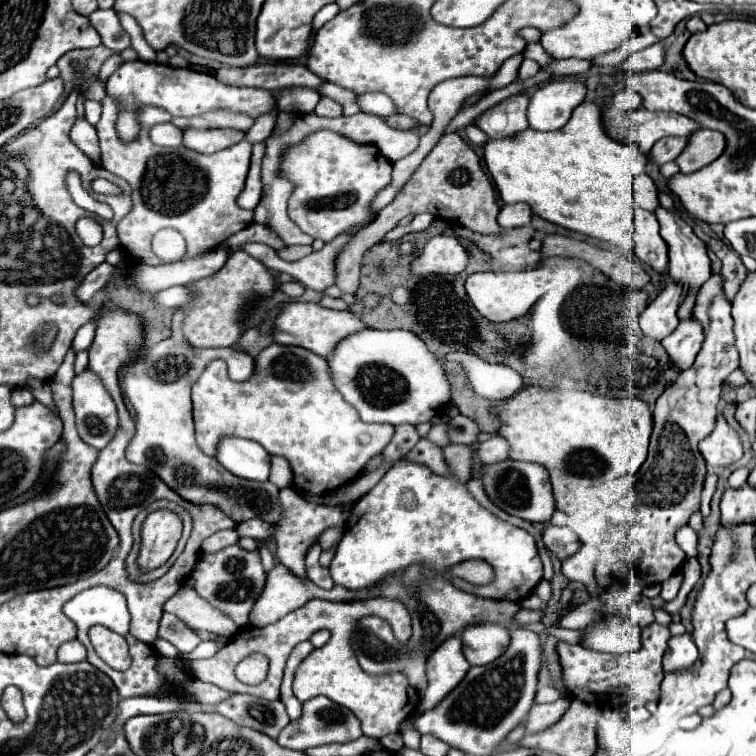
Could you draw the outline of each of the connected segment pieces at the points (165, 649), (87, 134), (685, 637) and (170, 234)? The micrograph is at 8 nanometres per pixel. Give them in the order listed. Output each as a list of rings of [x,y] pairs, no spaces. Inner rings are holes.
[[[158,638],[153,643],[153,647],[161,656],[177,658],[179,655],[179,651],[176,649],[176,647],[174,647],[171,643],[161,638]]]
[[[77,119],[73,129],[71,129],[71,139],[73,143],[93,161],[100,160],[100,148],[97,132],[94,126],[89,125],[87,119]]]
[[[691,633],[673,635],[673,637],[669,639],[667,653],[665,653],[665,657],[663,657],[663,671],[685,669],[685,667],[693,665],[697,657],[699,657],[699,653],[697,653],[697,647],[695,647],[695,643],[693,643]]]
[[[161,229],[153,235],[153,253],[165,263],[175,263],[185,255],[185,239],[175,229]]]

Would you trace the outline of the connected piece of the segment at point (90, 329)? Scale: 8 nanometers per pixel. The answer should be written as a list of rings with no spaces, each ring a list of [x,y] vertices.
[[[89,321],[89,323],[85,323],[85,325],[77,331],[77,335],[75,335],[75,339],[73,339],[73,349],[75,349],[75,353],[77,353],[77,351],[83,351],[83,349],[89,349],[89,345],[91,345],[91,341],[93,341],[93,337],[95,337],[95,327],[97,327],[97,321]]]

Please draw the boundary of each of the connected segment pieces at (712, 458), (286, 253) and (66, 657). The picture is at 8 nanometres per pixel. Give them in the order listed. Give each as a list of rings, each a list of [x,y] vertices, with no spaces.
[[[719,417],[713,433],[699,445],[701,455],[709,467],[725,467],[743,457],[743,447],[737,433]]]
[[[311,245],[308,246],[286,246],[280,251],[277,251],[277,254],[283,260],[293,262],[297,261],[304,256],[307,256],[313,252]]]
[[[73,639],[69,643],[63,643],[57,651],[57,661],[59,663],[79,663],[79,661],[85,661],[85,647]]]

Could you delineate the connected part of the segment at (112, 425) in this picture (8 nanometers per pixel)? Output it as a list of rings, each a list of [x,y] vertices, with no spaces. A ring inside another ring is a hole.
[[[83,371],[81,375],[75,375],[73,409],[79,437],[95,449],[105,447],[115,435],[117,411],[113,399],[95,373]]]

